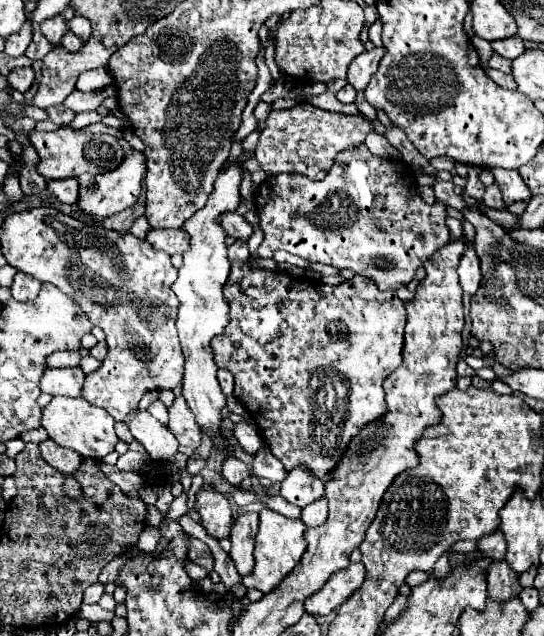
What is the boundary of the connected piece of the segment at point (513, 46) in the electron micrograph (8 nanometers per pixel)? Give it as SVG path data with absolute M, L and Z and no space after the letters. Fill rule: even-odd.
M513 36L513 38L503 38L503 40L495 40L491 42L493 50L497 54L501 54L503 58L511 58L515 60L519 54L525 52L525 46L523 46L523 40L519 36Z

